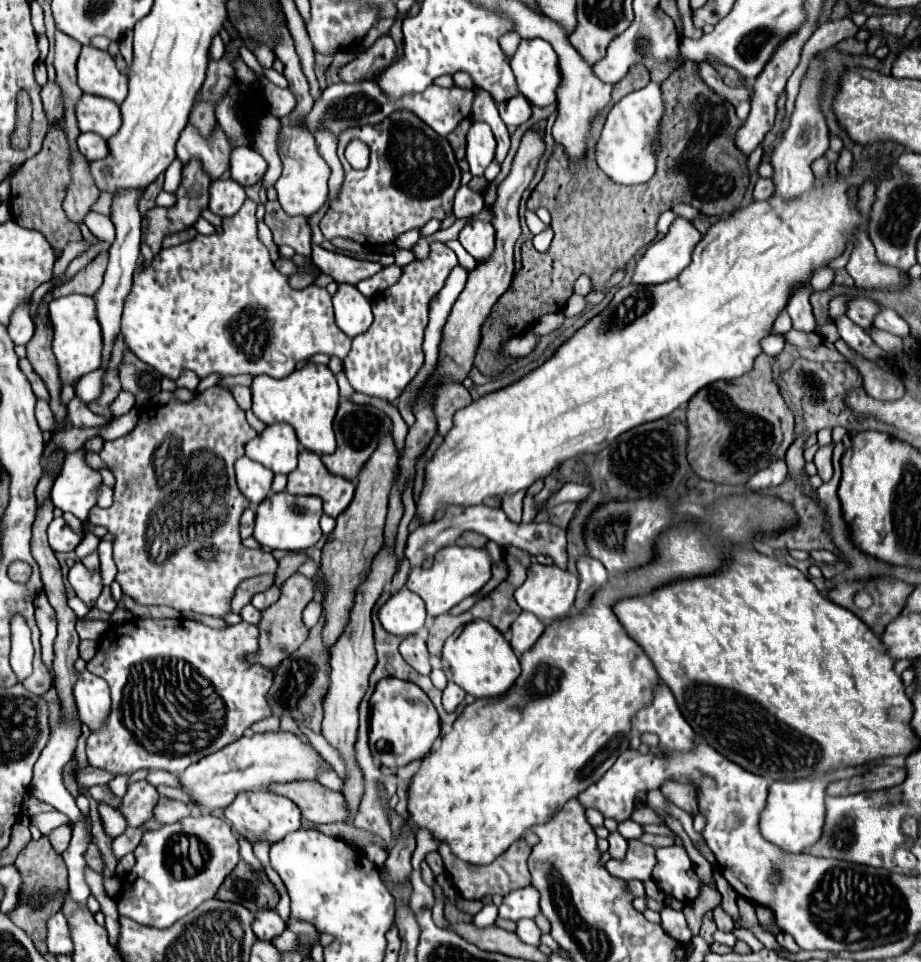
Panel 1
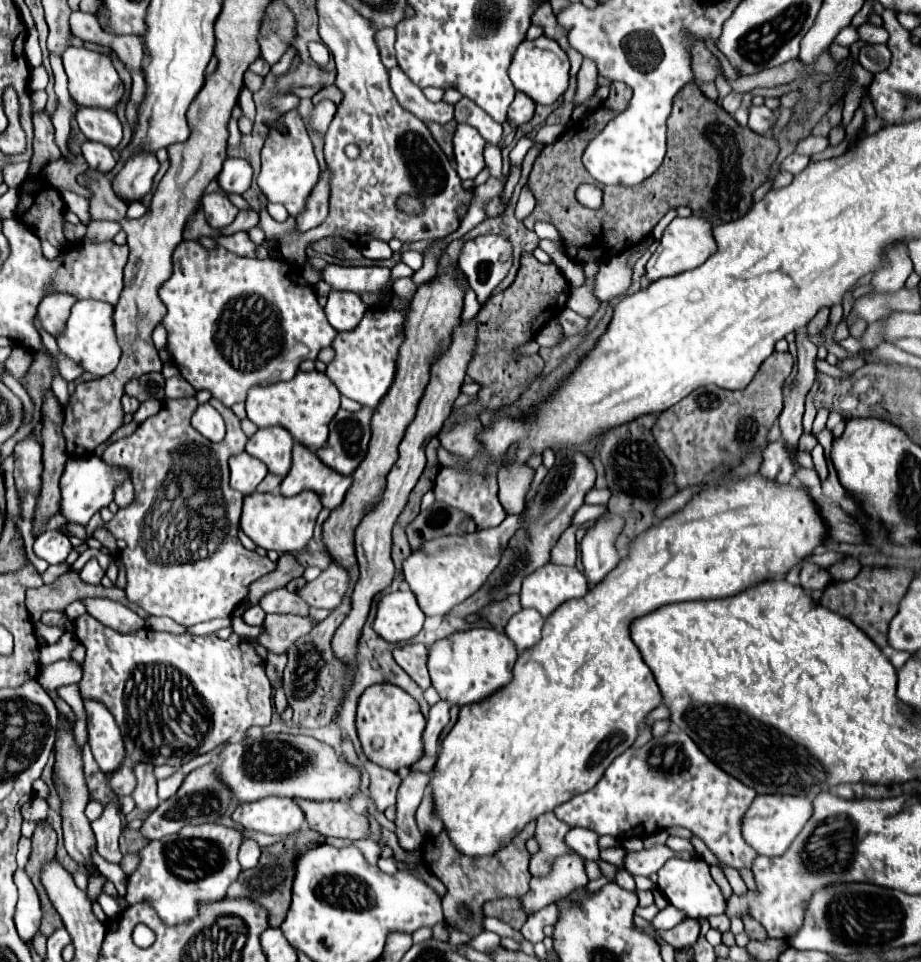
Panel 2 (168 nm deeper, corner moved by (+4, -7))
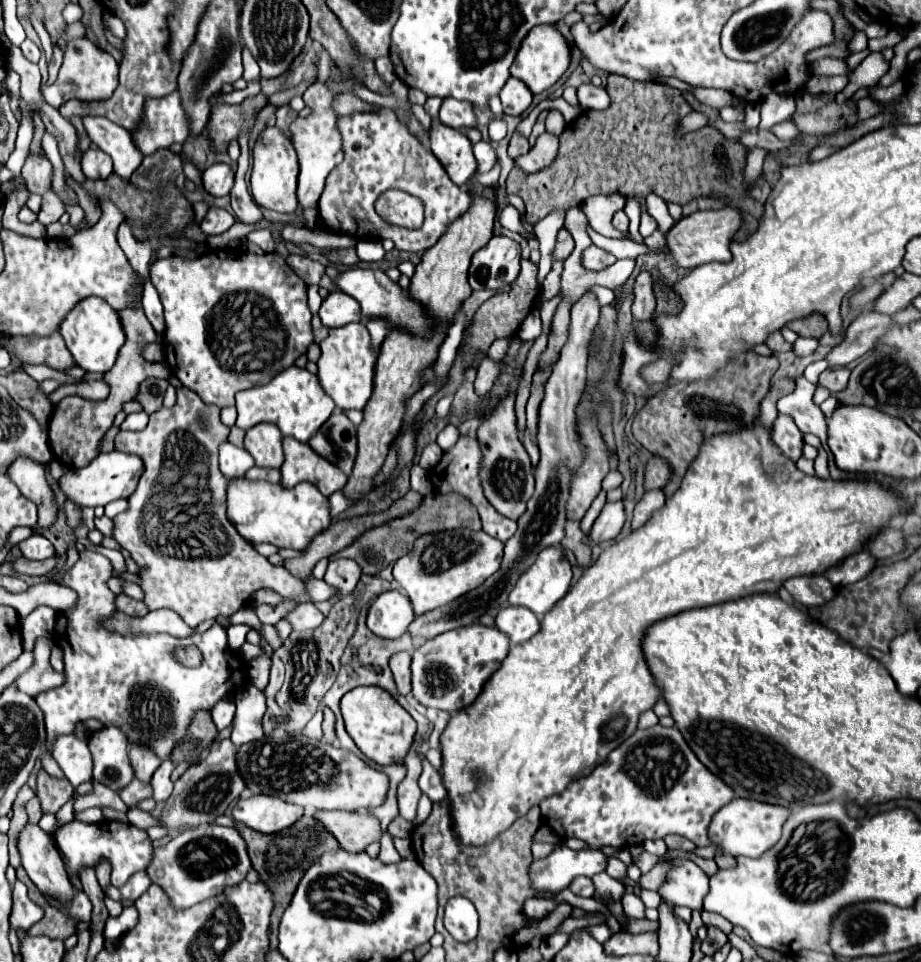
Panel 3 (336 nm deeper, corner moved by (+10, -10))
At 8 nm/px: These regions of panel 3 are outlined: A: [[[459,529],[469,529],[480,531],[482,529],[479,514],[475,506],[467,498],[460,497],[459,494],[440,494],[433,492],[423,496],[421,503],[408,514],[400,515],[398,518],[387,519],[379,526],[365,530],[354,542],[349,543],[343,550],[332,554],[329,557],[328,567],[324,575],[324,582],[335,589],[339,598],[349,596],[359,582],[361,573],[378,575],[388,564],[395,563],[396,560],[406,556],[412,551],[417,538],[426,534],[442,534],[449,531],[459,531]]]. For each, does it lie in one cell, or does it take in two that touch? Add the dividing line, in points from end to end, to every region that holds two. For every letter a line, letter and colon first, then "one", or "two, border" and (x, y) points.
A: two, border (329, 562), (337, 558), (352, 559), (361, 572)

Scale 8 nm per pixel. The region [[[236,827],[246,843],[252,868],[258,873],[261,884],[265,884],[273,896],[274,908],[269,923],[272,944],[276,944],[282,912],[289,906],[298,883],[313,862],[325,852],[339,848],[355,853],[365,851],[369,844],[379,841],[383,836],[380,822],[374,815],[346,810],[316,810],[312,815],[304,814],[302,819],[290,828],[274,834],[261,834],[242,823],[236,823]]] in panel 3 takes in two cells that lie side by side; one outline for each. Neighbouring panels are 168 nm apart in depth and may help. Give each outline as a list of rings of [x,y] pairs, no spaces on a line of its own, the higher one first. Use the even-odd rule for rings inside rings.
[[[316,810],[311,816],[329,834],[332,834],[332,837],[337,840],[339,848],[348,852],[365,851],[369,844],[379,841],[383,836],[380,822],[372,814],[360,814],[360,812],[347,812],[346,810]]]
[[[304,814],[302,819],[294,823],[290,828],[274,834],[261,834],[242,825],[242,823],[236,823],[236,827],[241,838],[246,843],[252,868],[258,873],[261,884],[265,884],[273,896],[274,908],[271,912],[272,920],[269,923],[269,930],[270,936],[272,936],[272,944],[276,944],[276,934],[279,934],[278,924],[280,924],[282,912],[289,906],[302,876],[304,876],[309,866],[312,866],[312,863],[316,862],[322,854],[328,851],[339,850],[339,844],[332,837],[332,834],[329,834],[309,814]]]

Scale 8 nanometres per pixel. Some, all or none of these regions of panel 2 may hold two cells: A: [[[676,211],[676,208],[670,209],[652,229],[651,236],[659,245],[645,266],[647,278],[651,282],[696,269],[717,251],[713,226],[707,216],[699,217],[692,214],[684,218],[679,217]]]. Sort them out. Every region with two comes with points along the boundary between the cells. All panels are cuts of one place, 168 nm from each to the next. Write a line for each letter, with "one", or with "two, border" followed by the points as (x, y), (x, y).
A: two, border (677, 215), (665, 227), (658, 239), (659, 241)

